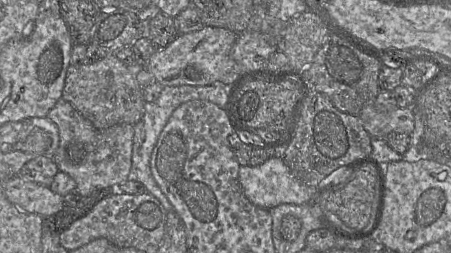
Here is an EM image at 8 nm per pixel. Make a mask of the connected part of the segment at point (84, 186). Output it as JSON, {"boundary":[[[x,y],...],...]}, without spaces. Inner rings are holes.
{"boundary":[[[64,98],[57,101],[46,117],[56,124],[59,132],[59,146],[52,159],[59,171],[75,180],[75,194],[87,196],[98,190],[116,189],[128,180],[132,165],[132,124],[120,124],[99,130]]]}

